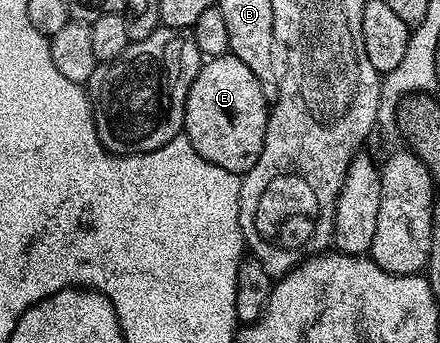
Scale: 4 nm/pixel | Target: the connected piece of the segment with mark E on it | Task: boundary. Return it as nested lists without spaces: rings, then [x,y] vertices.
[[[227,52],[203,61],[196,80],[192,80],[192,88],[188,88],[182,125],[185,138],[204,160],[239,176],[248,173],[256,160],[260,160],[269,119],[260,80],[252,76],[252,71],[241,60]]]

